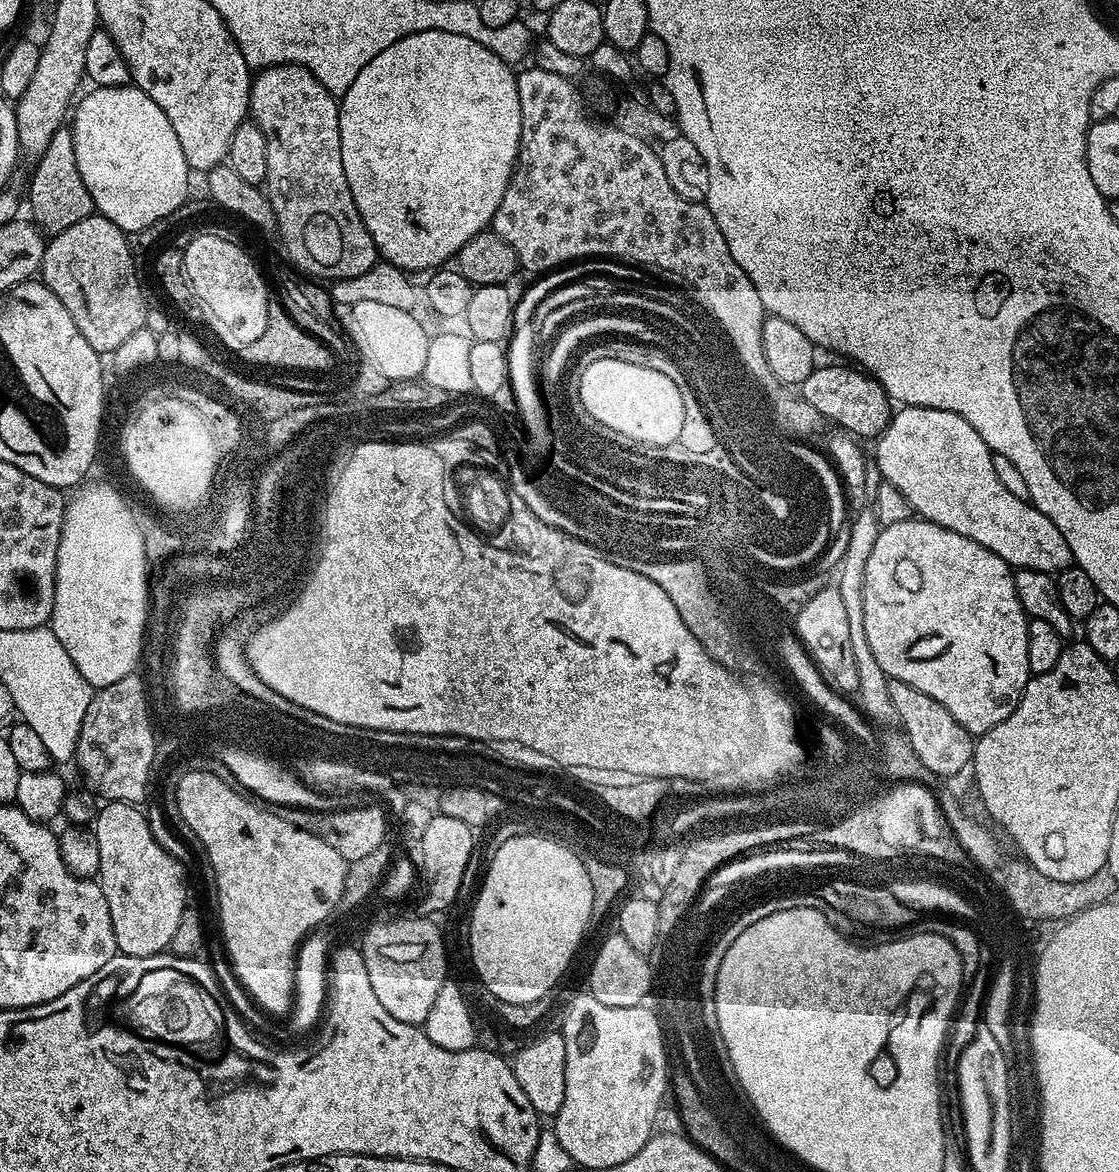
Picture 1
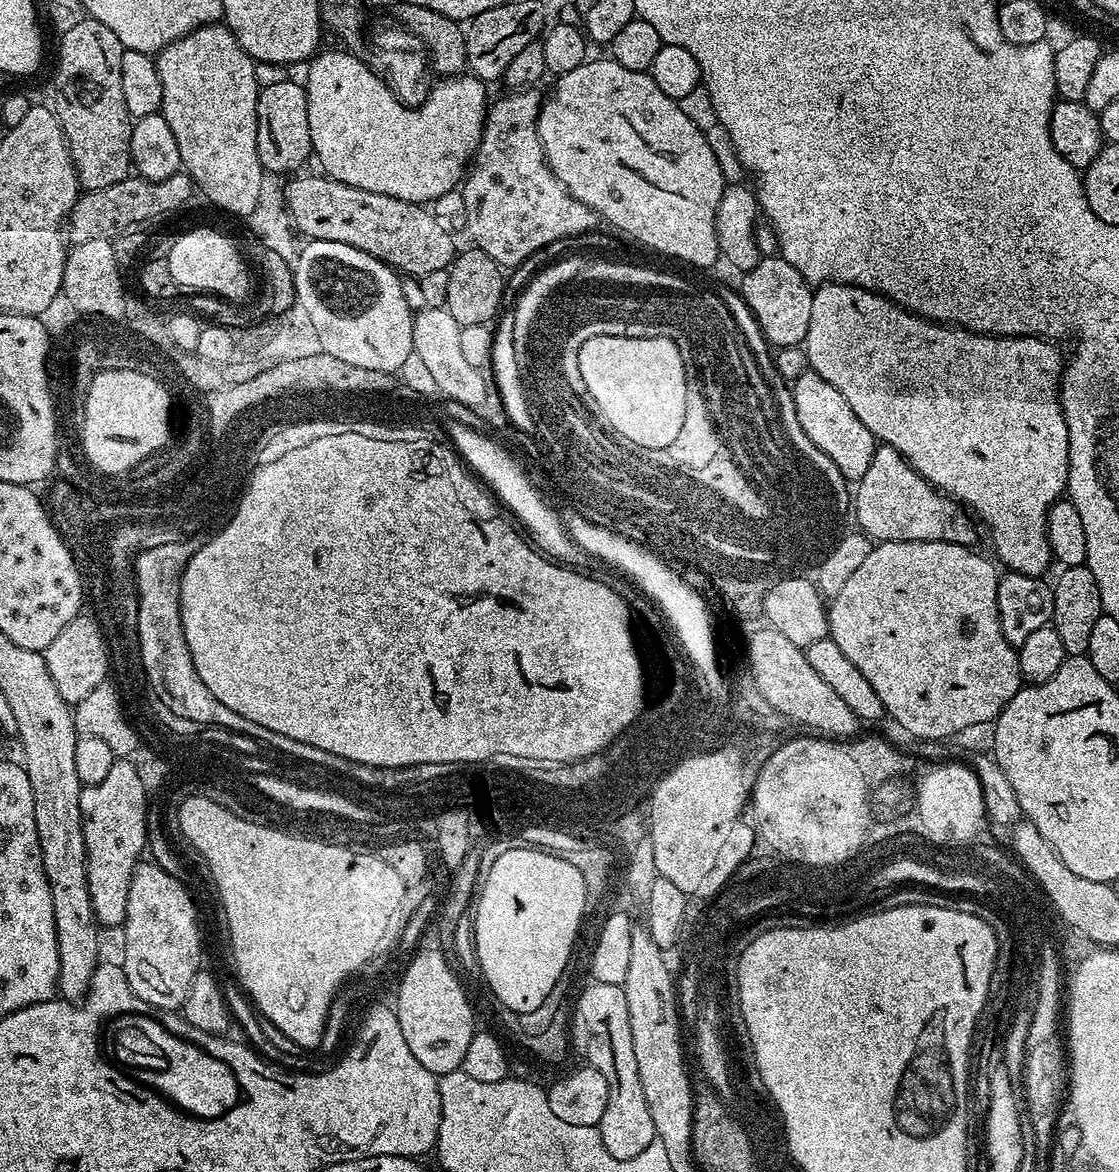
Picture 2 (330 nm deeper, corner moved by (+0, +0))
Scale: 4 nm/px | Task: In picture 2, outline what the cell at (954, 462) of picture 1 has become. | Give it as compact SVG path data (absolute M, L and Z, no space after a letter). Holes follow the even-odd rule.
M880 444L870 458L870 467L854 488L854 512L856 508L855 527L865 536L876 542L885 540L941 540L951 544L975 545L976 528L973 517L963 504L957 504L950 496L936 491L926 478L922 478L906 461L888 444Z

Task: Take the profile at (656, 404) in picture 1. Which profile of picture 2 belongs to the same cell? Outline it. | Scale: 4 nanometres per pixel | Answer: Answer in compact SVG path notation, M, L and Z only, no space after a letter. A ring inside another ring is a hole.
M594 337L585 342L581 349L578 350L578 364L577 369L582 370L582 378L579 383L589 390L589 394L598 402L600 409L600 416L605 420L604 424L607 427L613 427L618 430L618 434L623 439L628 439L634 442L635 445L652 447L652 448L665 448L670 446L670 442L674 442L679 430L682 427L682 418L686 417L686 370L684 369L682 356L679 353L678 346L674 341L669 340L667 337L644 337L644 338L630 338L630 337Z

